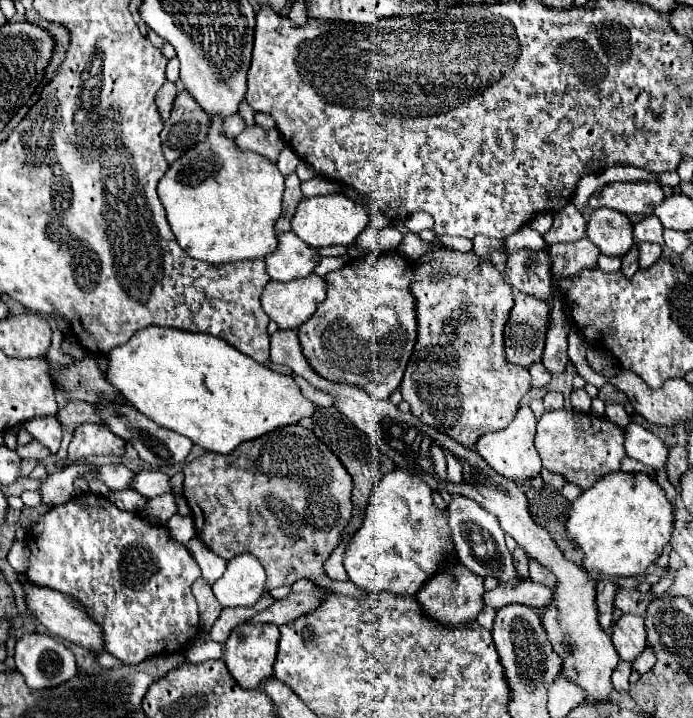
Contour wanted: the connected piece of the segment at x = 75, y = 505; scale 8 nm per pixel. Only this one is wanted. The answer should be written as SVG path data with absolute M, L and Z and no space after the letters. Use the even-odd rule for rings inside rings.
M79 494L67 504L51 508L29 532L31 562L27 578L39 588L53 588L81 602L87 614L103 628L105 650L125 664L139 664L147 656L181 650L199 634L199 608L191 584L201 576L189 550L177 544L165 526L151 526L135 512L115 508L97 494Z

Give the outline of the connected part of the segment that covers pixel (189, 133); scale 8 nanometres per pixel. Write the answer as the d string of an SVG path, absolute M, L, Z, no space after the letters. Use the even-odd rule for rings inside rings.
M179 92L171 110L169 120L161 132L163 156L169 164L173 164L179 156L183 156L189 148L205 140L209 134L209 118L199 108L189 92Z

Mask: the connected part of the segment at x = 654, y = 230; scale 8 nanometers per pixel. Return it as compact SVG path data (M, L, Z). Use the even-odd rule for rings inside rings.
M649 214L645 220L637 222L633 226L633 234L635 234L637 242L655 242L655 244L663 242L663 236L661 236L663 226L655 214Z

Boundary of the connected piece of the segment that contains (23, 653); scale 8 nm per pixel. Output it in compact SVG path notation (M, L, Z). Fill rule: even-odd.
M27 634L17 642L15 648L15 666L23 674L27 686L31 690L45 690L45 688L57 688L65 684L69 678L77 676L77 664L75 656L69 648L65 648L61 642L55 642L47 634Z

